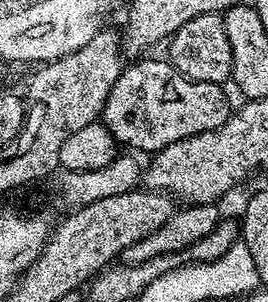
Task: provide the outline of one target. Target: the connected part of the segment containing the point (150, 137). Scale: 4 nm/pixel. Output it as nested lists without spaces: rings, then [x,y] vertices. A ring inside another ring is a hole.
[[[148,59],[137,60],[137,65],[129,64],[122,70],[114,87],[110,87],[110,95],[104,104],[102,124],[110,131],[117,146],[129,145],[132,148],[129,150],[155,155],[170,143],[178,143],[178,139],[214,131],[222,127],[222,123],[226,123],[226,119],[230,116],[230,108],[228,109],[228,97],[223,93],[225,90],[221,86],[205,81],[191,81],[189,77],[183,77],[167,60],[144,60]]]

